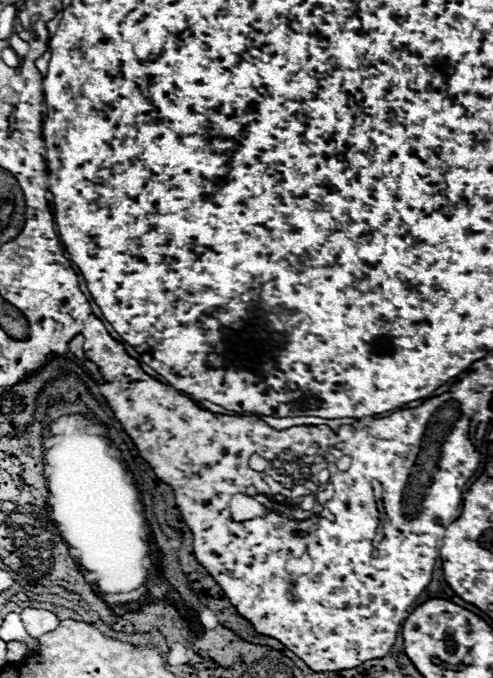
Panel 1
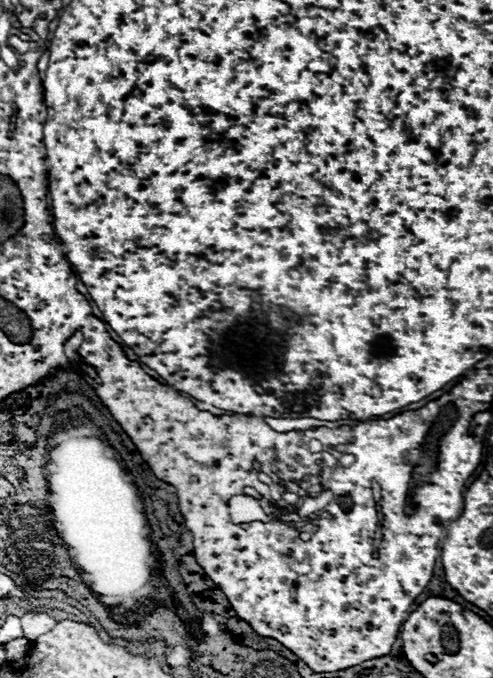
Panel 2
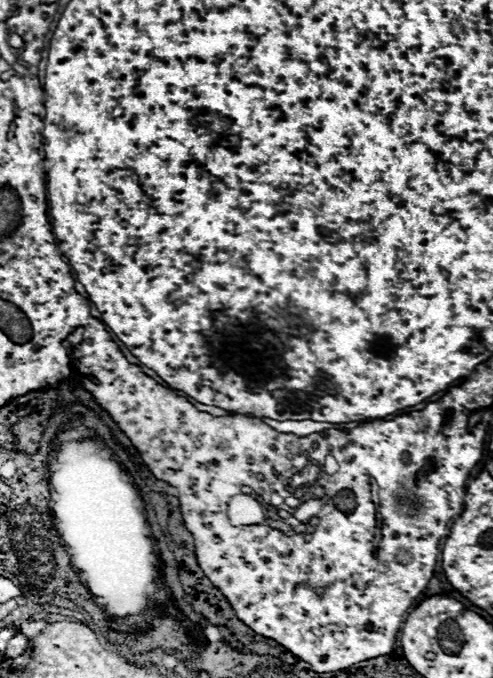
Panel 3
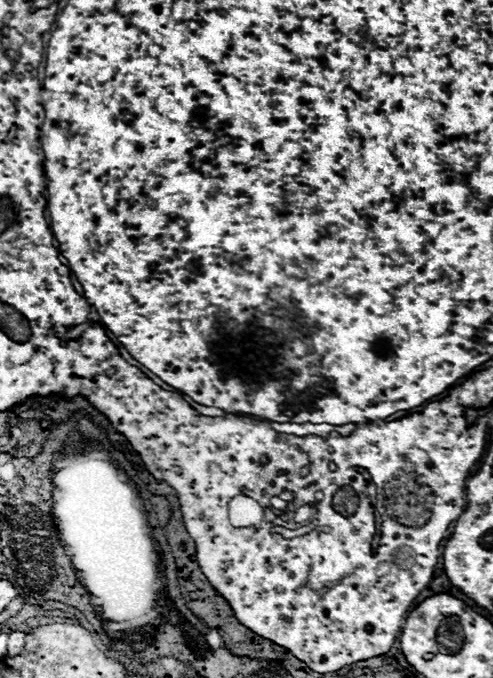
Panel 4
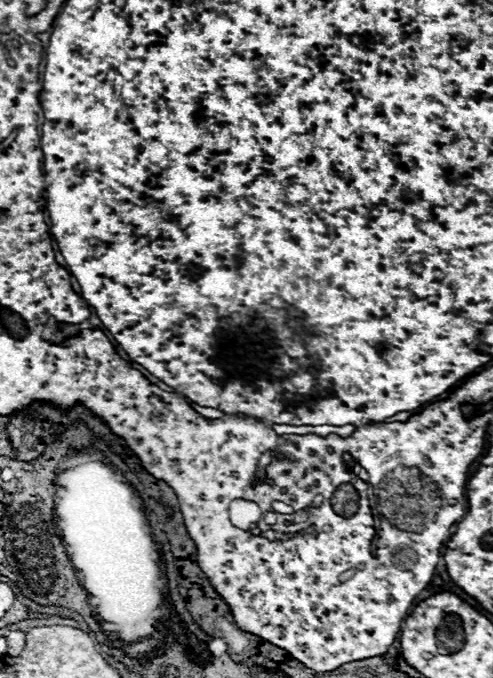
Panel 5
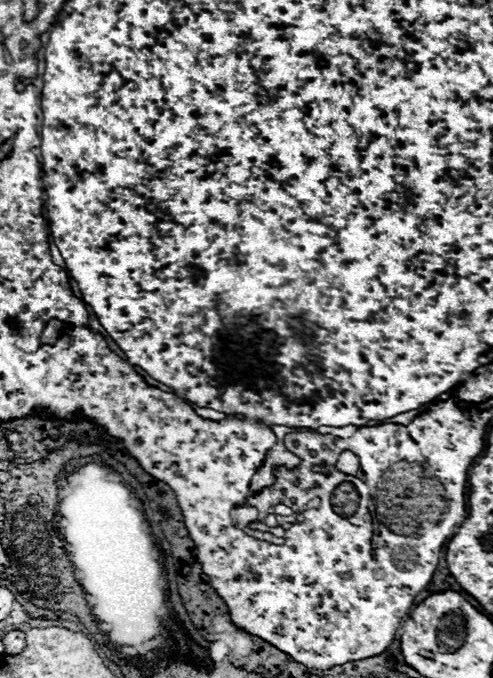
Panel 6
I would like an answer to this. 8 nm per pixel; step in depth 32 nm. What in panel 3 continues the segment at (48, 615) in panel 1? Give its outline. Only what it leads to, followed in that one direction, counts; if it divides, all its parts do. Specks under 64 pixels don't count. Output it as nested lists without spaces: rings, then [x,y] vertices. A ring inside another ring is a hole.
[[[28,618],[28,620],[22,620],[22,634],[26,636],[26,638],[34,638],[36,634],[40,634],[44,628],[48,628],[52,622],[48,622],[48,620],[32,620],[32,618]]]

